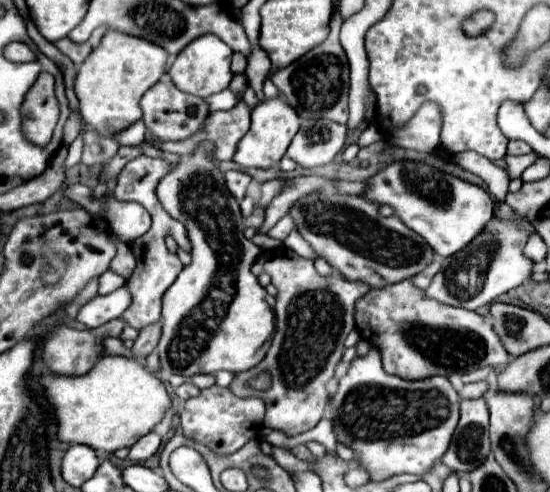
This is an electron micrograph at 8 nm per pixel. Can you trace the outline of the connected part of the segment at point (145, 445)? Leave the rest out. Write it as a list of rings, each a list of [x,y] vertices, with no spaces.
[[[150,431],[148,435],[140,437],[140,439],[130,447],[128,459],[134,461],[134,463],[136,463],[136,461],[146,461],[148,457],[152,457],[152,455],[158,451],[160,443],[162,443],[160,435],[158,435],[156,431]]]

